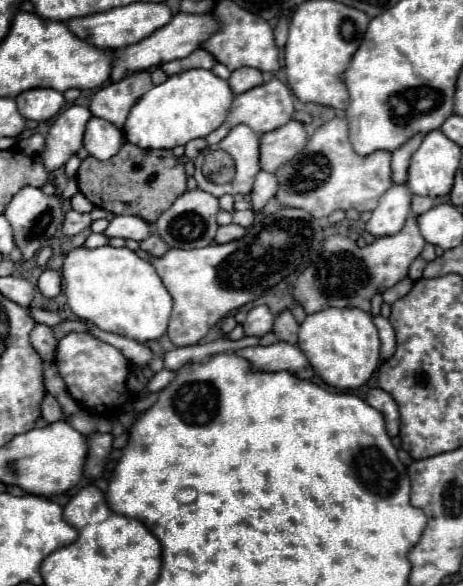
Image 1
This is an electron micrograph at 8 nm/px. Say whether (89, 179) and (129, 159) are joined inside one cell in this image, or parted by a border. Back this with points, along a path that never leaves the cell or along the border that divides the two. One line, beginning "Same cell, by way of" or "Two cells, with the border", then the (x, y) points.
Same cell, by way of (110, 170)

